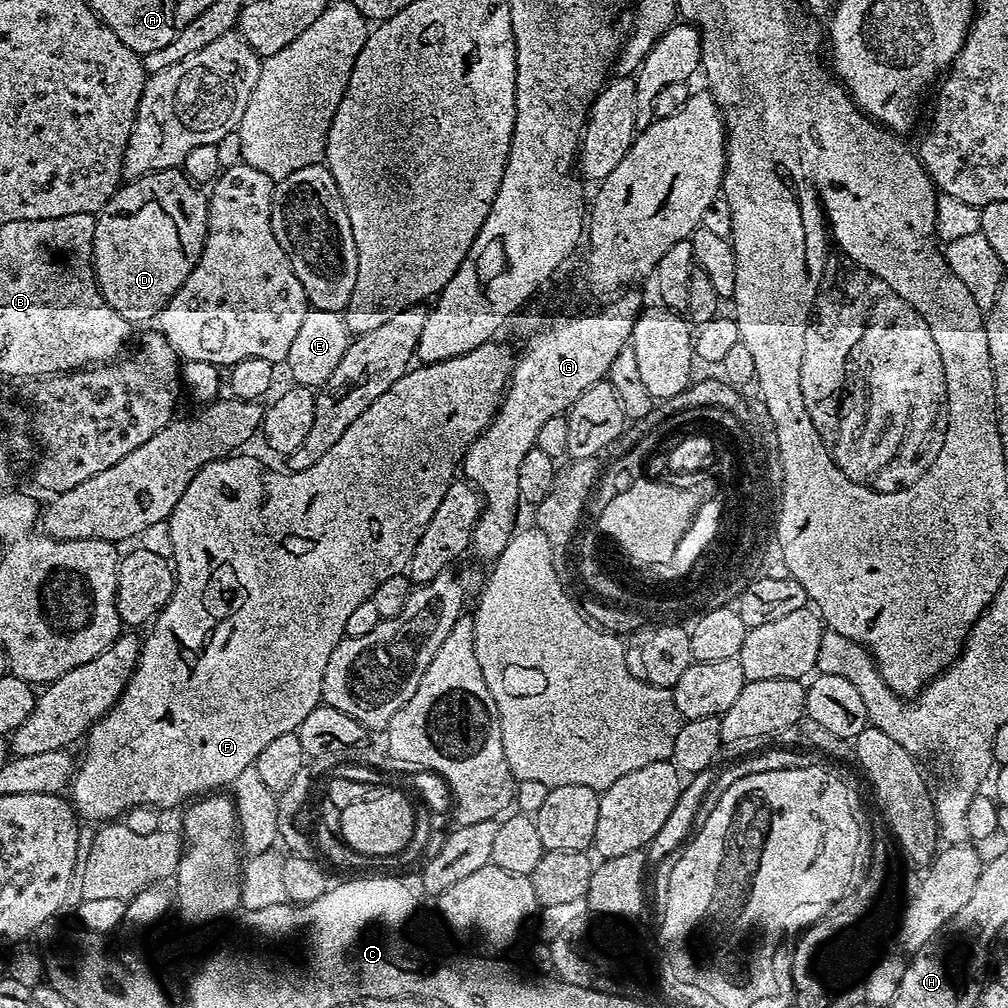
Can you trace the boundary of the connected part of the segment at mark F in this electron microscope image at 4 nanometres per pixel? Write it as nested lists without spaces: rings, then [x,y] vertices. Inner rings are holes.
[[[500,343],[483,344],[478,346],[478,350],[470,350],[470,354],[462,354],[446,362],[413,367],[402,378],[398,378],[398,382],[394,382],[394,386],[390,386],[390,390],[386,390],[378,402],[366,406],[360,417],[347,428],[346,434],[334,442],[334,447],[324,457],[318,458],[314,466],[306,466],[306,470],[275,472],[252,456],[233,454],[223,460],[212,460],[196,472],[190,486],[186,486],[186,494],[178,498],[178,506],[174,506],[167,519],[170,543],[174,546],[170,560],[176,574],[176,585],[170,602],[166,602],[166,606],[147,629],[148,637],[143,637],[136,668],[120,700],[88,731],[88,753],[81,760],[79,757],[78,767],[73,771],[70,804],[77,817],[88,822],[112,822],[132,808],[155,806],[160,810],[179,809],[193,798],[219,793],[232,785],[242,770],[255,765],[258,754],[262,754],[262,749],[273,738],[295,732],[302,718],[306,718],[310,710],[320,707],[326,662],[330,662],[330,654],[334,654],[344,639],[346,621],[351,612],[362,606],[362,602],[371,600],[374,590],[386,578],[392,578],[407,569],[414,554],[414,546],[418,546],[418,538],[422,538],[422,530],[426,530],[430,518],[434,518],[434,510],[438,510],[438,502],[442,502],[446,490],[457,479],[458,469],[469,446],[484,433],[488,423],[500,411],[500,401],[504,398],[508,381],[512,379],[514,363],[514,352]]]

